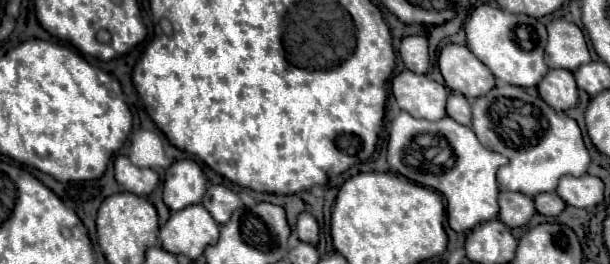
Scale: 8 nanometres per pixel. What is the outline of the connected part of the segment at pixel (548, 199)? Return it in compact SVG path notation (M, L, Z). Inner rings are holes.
M556 192L538 194L538 196L534 196L534 202L536 202L536 210L544 216L558 216L566 208L564 200Z

